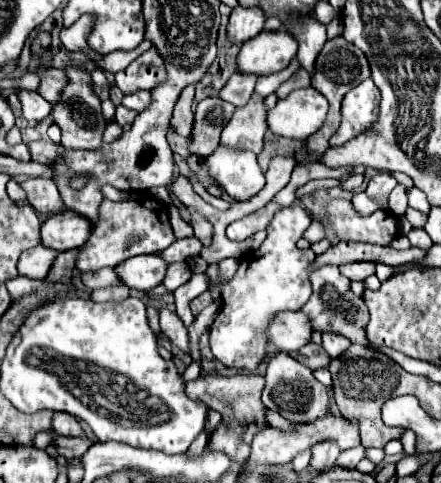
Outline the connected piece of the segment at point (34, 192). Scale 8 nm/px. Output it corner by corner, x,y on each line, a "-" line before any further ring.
30,179
30,181
22,183
22,189
26,191
28,203
40,213
54,213
54,211
64,209
60,193
52,181

